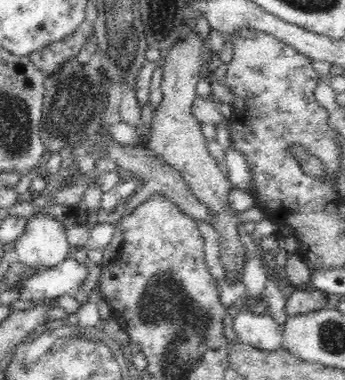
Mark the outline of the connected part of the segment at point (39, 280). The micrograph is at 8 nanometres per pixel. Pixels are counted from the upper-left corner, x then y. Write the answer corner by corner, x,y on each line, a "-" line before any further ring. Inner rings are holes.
70,255
54,267
38,270
21,283
22,291
19,291
19,299
37,303
54,300
64,293
79,292
83,281
88,277
88,269
94,267
91,261
87,264
87,268
84,268

